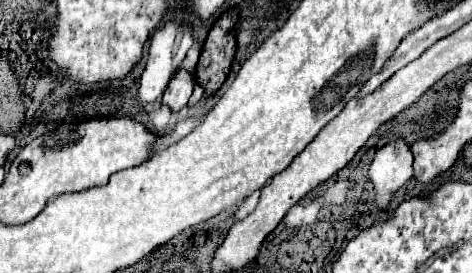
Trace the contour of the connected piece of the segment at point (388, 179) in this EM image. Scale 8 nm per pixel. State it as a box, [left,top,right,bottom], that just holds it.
[369,137,413,209]

